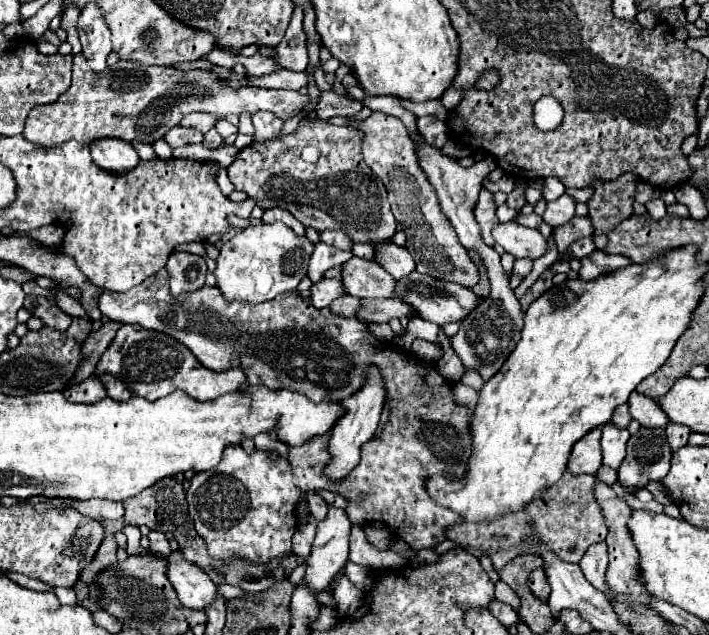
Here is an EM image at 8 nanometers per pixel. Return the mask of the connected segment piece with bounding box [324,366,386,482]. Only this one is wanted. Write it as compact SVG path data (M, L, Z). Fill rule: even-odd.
M366 366L366 382L364 386L354 392L352 396L348 396L346 400L342 400L342 406L346 408L346 414L338 420L338 424L332 430L330 436L330 444L328 444L328 452L330 452L330 462L324 468L326 478L330 478L332 482L342 482L342 478L346 480L348 472L354 470L354 466L358 466L360 460L360 448L366 440L370 440L378 428L380 422L380 414L382 414L382 406L386 400L386 388L384 388L384 380L382 374L376 366Z

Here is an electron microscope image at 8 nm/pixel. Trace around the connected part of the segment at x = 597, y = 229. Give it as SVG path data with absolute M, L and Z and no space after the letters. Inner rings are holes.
M622 174L614 182L596 186L594 196L588 200L588 216L594 224L594 234L608 234L616 224L632 216L636 180L634 174Z

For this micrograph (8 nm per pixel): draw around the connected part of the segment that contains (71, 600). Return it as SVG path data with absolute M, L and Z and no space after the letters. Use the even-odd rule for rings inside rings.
M56 587L55 594L61 604L71 606L76 604L76 592L72 588Z

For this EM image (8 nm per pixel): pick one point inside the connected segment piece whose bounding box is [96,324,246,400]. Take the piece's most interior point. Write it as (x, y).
(151, 364)

